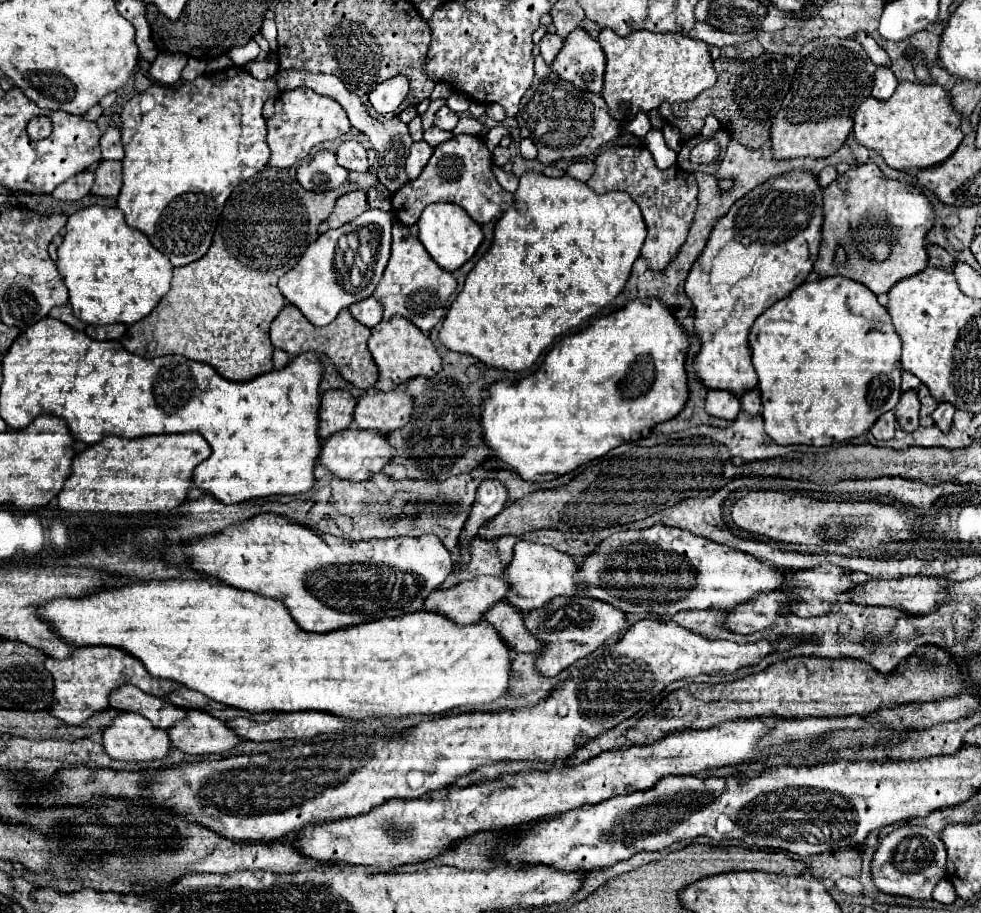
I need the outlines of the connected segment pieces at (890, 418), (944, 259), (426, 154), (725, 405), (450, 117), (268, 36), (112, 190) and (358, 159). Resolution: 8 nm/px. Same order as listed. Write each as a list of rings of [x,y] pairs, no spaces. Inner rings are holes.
[[[888,411],[884,413],[870,429],[870,433],[878,439],[878,441],[888,441],[894,437],[894,431],[896,431],[896,415],[894,411]]]
[[[928,245],[928,247],[926,247],[926,253],[928,253],[928,265],[930,265],[930,267],[948,269],[948,267],[952,267],[954,261],[956,261],[956,259],[954,259],[946,249],[942,249],[940,245]]]
[[[418,141],[412,145],[410,149],[410,155],[406,159],[406,173],[410,179],[416,179],[418,173],[424,169],[424,165],[428,163],[432,155],[432,147],[426,143],[426,141]]]
[[[708,391],[706,397],[706,413],[734,421],[740,413],[740,399],[728,391]]]
[[[446,105],[436,113],[436,119],[434,119],[434,125],[444,129],[444,131],[452,131],[458,123],[458,115],[454,111],[450,111]]]
[[[264,19],[262,23],[262,37],[268,41],[270,51],[276,51],[276,23],[272,19]]]
[[[100,161],[94,171],[96,181],[92,187],[92,195],[100,197],[116,197],[122,187],[122,163],[120,161]]]
[[[344,141],[336,149],[338,165],[344,165],[348,171],[368,171],[366,149],[358,141]]]

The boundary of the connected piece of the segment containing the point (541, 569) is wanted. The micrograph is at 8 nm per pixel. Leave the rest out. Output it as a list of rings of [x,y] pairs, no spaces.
[[[518,541],[518,545],[514,547],[514,559],[508,565],[508,571],[504,575],[504,579],[510,583],[510,591],[506,593],[506,601],[510,601],[520,611],[524,609],[528,613],[532,609],[540,609],[542,605],[552,601],[554,597],[582,595],[582,589],[574,581],[578,571],[580,571],[580,565],[576,565],[574,557],[570,557],[562,551],[556,551],[554,547]]]

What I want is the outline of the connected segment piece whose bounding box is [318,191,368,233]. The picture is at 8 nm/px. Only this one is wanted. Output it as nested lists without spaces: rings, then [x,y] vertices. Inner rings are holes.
[[[350,191],[350,193],[342,195],[342,197],[336,201],[334,211],[330,213],[330,217],[320,223],[318,233],[324,233],[324,231],[328,231],[328,229],[342,227],[342,225],[346,225],[350,219],[358,217],[360,213],[364,213],[366,209],[368,209],[366,193],[364,193],[364,191]]]

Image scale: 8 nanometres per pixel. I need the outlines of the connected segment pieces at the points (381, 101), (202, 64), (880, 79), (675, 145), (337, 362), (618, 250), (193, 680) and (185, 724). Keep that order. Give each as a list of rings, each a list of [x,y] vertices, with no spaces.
[[[392,77],[390,81],[382,81],[380,85],[376,85],[370,91],[368,101],[378,113],[390,113],[400,107],[406,93],[408,93],[408,83],[402,83],[402,77]]]
[[[190,57],[190,59],[188,59],[188,65],[186,65],[184,71],[182,71],[182,79],[192,81],[192,79],[196,79],[198,75],[202,75],[204,69],[206,69],[206,61],[204,61],[204,59]]]
[[[878,67],[874,73],[874,87],[872,87],[872,97],[878,97],[880,101],[886,101],[898,85],[898,79],[890,71],[890,67]]]
[[[666,125],[663,128],[663,134],[665,136],[667,146],[678,153],[681,149],[680,133],[678,129],[670,125]]]
[[[286,305],[278,317],[272,321],[270,325],[270,341],[276,349],[282,349],[290,355],[300,355],[304,351],[316,351],[322,357],[332,359],[336,371],[354,387],[358,389],[368,389],[370,385],[376,383],[378,379],[378,369],[376,363],[366,347],[370,337],[370,329],[364,327],[362,323],[358,323],[348,309],[344,309],[342,313],[338,313],[338,317],[326,325],[326,327],[314,327],[312,323],[306,321],[306,317],[302,317],[300,309],[294,305]]]
[[[528,171],[520,177],[514,207],[496,223],[490,249],[468,273],[464,289],[448,309],[438,339],[450,351],[472,355],[488,367],[528,369],[554,339],[590,321],[624,289],[644,239],[646,225],[640,207],[628,193],[610,191],[598,195],[586,183],[568,175],[554,179]]]
[[[170,579],[170,581],[138,581],[138,583],[114,587],[112,591],[106,591],[106,593],[102,591],[102,593],[96,593],[90,597],[82,597],[82,599],[50,601],[50,603],[42,605],[42,609],[38,609],[38,613],[44,621],[48,621],[54,627],[54,631],[60,637],[66,637],[66,641],[70,641],[74,645],[120,647],[120,649],[132,653],[134,657],[138,657],[154,677],[178,681],[178,683],[186,685],[188,689],[200,691],[218,703],[224,703],[224,705],[230,705],[236,709],[244,709],[250,713],[326,711],[326,713],[336,713],[336,715],[350,717],[350,719],[366,719],[366,717],[398,719],[404,715],[446,713],[446,711],[452,711],[454,707],[464,707],[464,705],[466,707],[488,705],[488,703],[494,703],[494,701],[510,695],[510,669],[512,669],[510,653],[512,653],[512,649],[510,649],[510,645],[506,645],[506,641],[502,641],[502,637],[496,633],[496,629],[486,621],[478,621],[474,625],[454,625],[454,621],[450,621],[448,617],[442,617],[442,615],[430,613],[430,611],[414,611],[414,613],[406,613],[400,617],[392,617],[392,619],[378,619],[378,621],[370,621],[370,623],[362,623],[362,625],[352,625],[352,629],[340,629],[334,633],[308,633],[296,625],[296,621],[290,617],[288,609],[276,599],[262,597],[258,593],[244,591],[244,589],[234,589],[232,585],[224,585],[224,583],[210,583],[208,579],[196,579],[196,581]]]
[[[188,711],[188,717],[168,731],[176,749],[190,755],[210,755],[236,749],[242,739],[218,717],[202,711]]]

